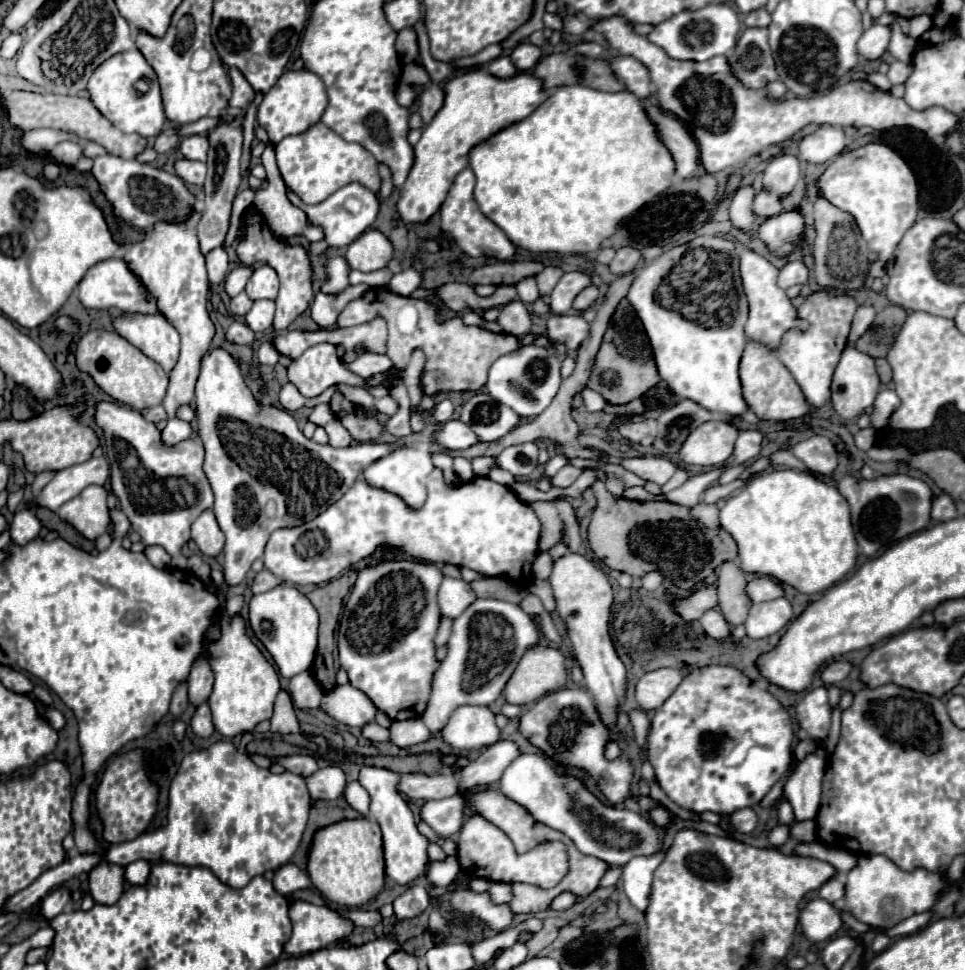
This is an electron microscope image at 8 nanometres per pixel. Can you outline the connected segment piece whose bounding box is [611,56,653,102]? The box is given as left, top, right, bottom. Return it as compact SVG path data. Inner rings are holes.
M619 56L613 60L611 66L613 66L613 72L617 74L617 78L625 82L625 86L631 94L635 94L643 102L649 102L649 98L653 96L653 90L651 90L649 70L645 64L641 64L639 60L635 60L631 56Z

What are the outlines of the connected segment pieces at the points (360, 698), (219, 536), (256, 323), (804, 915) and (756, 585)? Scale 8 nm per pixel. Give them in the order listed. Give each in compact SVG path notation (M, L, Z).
M337 686L331 692L323 692L321 708L337 722L363 728L375 718L375 704L353 686Z
M205 510L191 526L191 538L195 540L197 548L205 556L217 556L223 550L225 536L219 530L219 524L213 516L213 510Z
M257 300L253 302L253 308L247 312L245 322L253 332L265 332L273 324L273 314L275 314L273 300Z
M815 898L801 912L799 924L803 928L803 934L809 940L823 942L823 940L831 938L843 926L841 908L823 898Z
M755 578L747 582L745 594L749 596L751 602L765 602L783 596L783 588L773 578Z

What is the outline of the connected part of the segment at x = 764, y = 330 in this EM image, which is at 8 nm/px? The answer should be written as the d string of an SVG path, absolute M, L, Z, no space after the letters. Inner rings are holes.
M745 250L739 258L739 274L741 274L745 296L749 300L749 320L745 326L745 334L749 340L759 340L775 350L775 346L779 344L779 340L787 328L795 328L795 326L807 328L807 324L803 324L803 320L799 320L795 316L795 306L787 298L785 290L781 290L777 286L779 270L767 258L763 258L761 254L757 254L753 250Z

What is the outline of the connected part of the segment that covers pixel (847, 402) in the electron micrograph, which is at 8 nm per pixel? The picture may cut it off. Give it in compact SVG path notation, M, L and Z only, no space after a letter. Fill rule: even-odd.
M847 346L841 354L841 360L835 368L833 382L831 382L831 402L833 402L833 408L837 410L837 414L847 420L857 418L859 414L863 414L865 408L869 408L875 402L875 398L879 394L879 386L881 386L881 380L879 380L877 368L875 368L875 360L869 354L863 354L857 348Z

